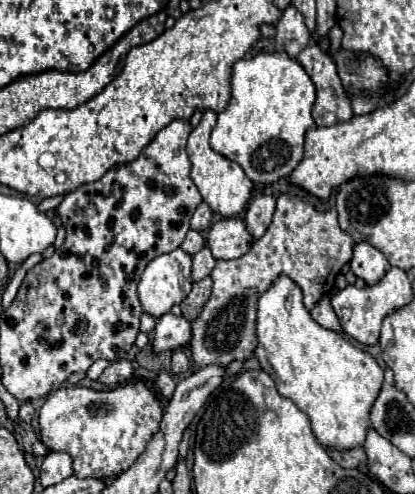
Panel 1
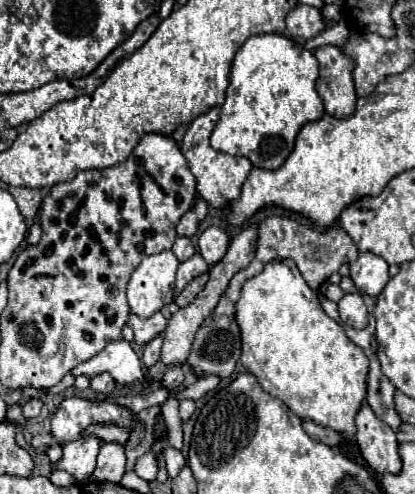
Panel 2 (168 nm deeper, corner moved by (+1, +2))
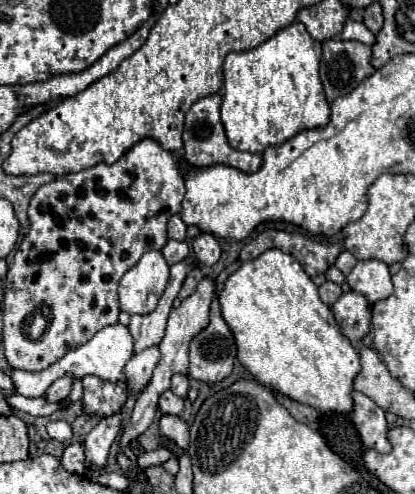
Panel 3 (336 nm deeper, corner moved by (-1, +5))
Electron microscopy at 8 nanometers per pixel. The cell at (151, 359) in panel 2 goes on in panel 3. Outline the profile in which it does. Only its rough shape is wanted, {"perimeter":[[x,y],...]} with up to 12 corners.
{"perimeter":[[159,349],[133,355],[123,367],[125,383],[141,393],[149,383]]}

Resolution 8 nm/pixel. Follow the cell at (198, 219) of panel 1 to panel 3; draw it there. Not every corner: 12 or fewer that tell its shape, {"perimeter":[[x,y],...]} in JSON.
{"perimeter":[[173,215],[167,223],[167,237],[185,241],[187,225],[179,215]]}

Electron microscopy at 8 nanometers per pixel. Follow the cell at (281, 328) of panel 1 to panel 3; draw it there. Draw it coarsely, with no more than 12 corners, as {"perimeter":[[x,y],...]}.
{"perimeter":[[299,261],[233,271],[219,307],[265,387],[349,413],[359,355]]}

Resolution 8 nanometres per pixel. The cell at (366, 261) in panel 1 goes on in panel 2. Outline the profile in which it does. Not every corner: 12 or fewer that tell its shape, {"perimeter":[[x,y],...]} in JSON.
{"perimeter":[[363,252],[351,264],[359,290],[377,296],[389,282],[389,264]]}

